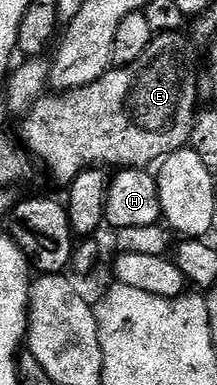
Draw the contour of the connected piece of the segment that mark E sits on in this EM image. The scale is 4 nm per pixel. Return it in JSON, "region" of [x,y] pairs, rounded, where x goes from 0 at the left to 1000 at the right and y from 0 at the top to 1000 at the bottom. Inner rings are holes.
{"region":[[[834,86],[719,88],[668,138],[594,171],[521,174],[410,223],[184,252],[143,286],[111,296],[88,361],[286,481],[327,478],[373,447],[433,431],[677,439],[876,374],[926,273],[922,236],[903,112]]]}

